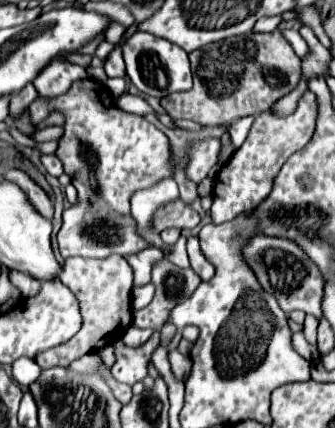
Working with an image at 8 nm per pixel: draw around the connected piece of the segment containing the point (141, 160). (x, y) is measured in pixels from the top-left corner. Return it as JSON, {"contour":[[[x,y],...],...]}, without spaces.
{"contour":[[[94,78],[74,82],[70,90],[58,98],[34,100],[28,108],[32,124],[36,126],[52,110],[60,110],[66,116],[64,136],[58,140],[56,156],[62,160],[64,172],[72,176],[72,184],[78,190],[78,204],[64,210],[62,228],[56,236],[62,258],[128,256],[148,248],[136,234],[128,200],[136,190],[154,186],[158,180],[172,176],[166,134],[144,116],[118,110],[108,88]]]}

